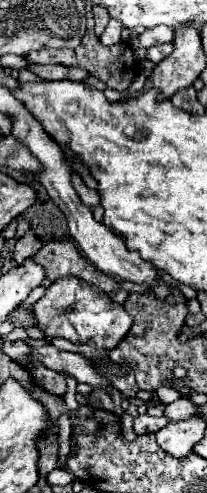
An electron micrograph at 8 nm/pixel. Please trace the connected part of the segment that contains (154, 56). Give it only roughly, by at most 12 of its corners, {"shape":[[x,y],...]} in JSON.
{"shape":[[172,44],[152,46],[148,50],[148,60],[158,64],[172,52]]}

